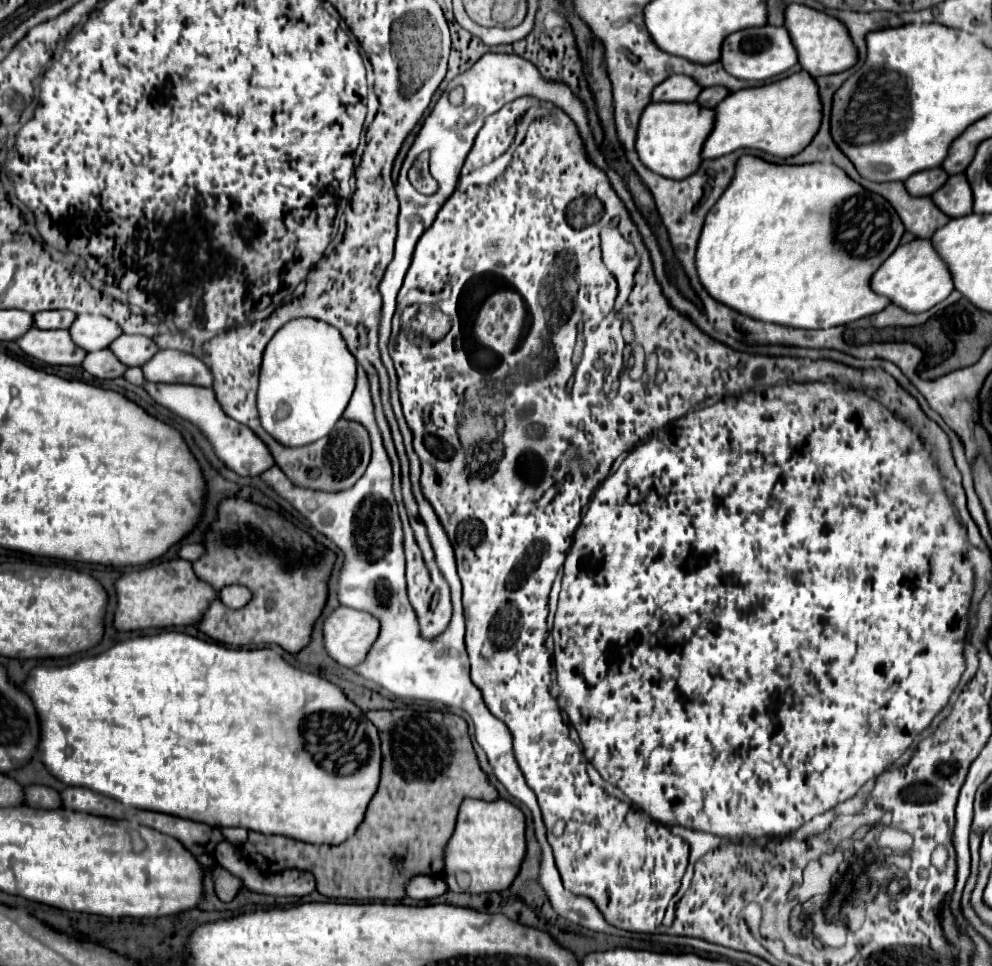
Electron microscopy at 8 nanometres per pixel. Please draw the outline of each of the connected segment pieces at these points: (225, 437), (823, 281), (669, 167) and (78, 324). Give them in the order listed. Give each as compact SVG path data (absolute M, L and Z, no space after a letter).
M128 368L122 378L134 386L144 388L156 404L160 404L160 406L168 408L170 412L174 412L176 416L192 422L212 444L216 458L228 470L236 472L238 476L260 476L262 472L266 472L268 468L274 466L272 454L268 452L266 444L250 428L244 428L240 422L222 414L222 408L220 408L220 404L216 404L216 396L214 396L212 388L188 388L188 384L148 384L144 380L140 368Z
M742 156L736 162L736 172L734 172L726 192L720 196L720 200L706 214L702 234L698 240L698 248L696 248L696 272L698 272L700 284L716 302L752 318L752 320L770 322L770 324L788 326L788 328L804 328L804 330L844 326L844 324L850 324L854 320L872 316L872 314L876 314L888 306L886 296L876 296L870 290L870 278L878 270L878 266L896 250L902 234L904 234L904 226L902 226L900 218L896 216L896 212L890 208L890 204L882 196L864 190L860 184L850 180L844 170L836 168L834 164L786 166L786 164L768 164L756 156Z
M652 102L644 108L638 132L636 132L636 154L640 162L672 180L688 178L700 166L700 144L704 144L704 136L708 136L708 128L712 128L712 112L704 110L696 102Z
M94 314L76 316L68 332L74 344L78 348L86 348L86 352L108 348L108 344L122 334L118 324L114 324L104 316L94 316Z

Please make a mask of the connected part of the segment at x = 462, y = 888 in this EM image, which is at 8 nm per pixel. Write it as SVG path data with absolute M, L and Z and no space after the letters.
M470 800L460 804L456 828L444 848L444 876L450 892L500 892L506 890L520 870L526 852L524 814L508 800Z

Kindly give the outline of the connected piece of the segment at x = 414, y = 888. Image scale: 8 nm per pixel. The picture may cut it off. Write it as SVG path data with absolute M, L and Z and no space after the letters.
M414 876L406 884L406 894L412 900L430 900L446 892L444 882L438 876Z

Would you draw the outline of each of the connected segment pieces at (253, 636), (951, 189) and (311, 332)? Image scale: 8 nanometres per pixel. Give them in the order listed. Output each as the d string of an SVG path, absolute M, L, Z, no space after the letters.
M226 498L218 504L216 520L210 522L210 526L204 530L202 544L204 544L204 554L192 564L196 576L208 582L216 592L220 592L228 584L244 584L252 590L254 598L246 604L246 608L240 610L230 610L216 598L210 604L210 608L204 612L204 616L192 626L198 632L206 634L208 638L236 648L276 644L286 652L300 652L308 644L312 624L320 616L326 604L326 580L336 560L334 552L316 544L310 534L292 526L276 510L264 508L244 498Z
M964 174L950 176L944 188L938 188L932 194L932 200L950 218L966 216L972 212L972 190Z
M312 318L292 320L272 336L272 340L264 350L258 396L256 396L260 424L282 446L290 448L308 446L330 434L330 430L334 428L334 424L340 420L340 416L348 406L348 400L354 392L354 382L356 382L356 360L348 352L340 332L336 332L336 328L320 320Z

